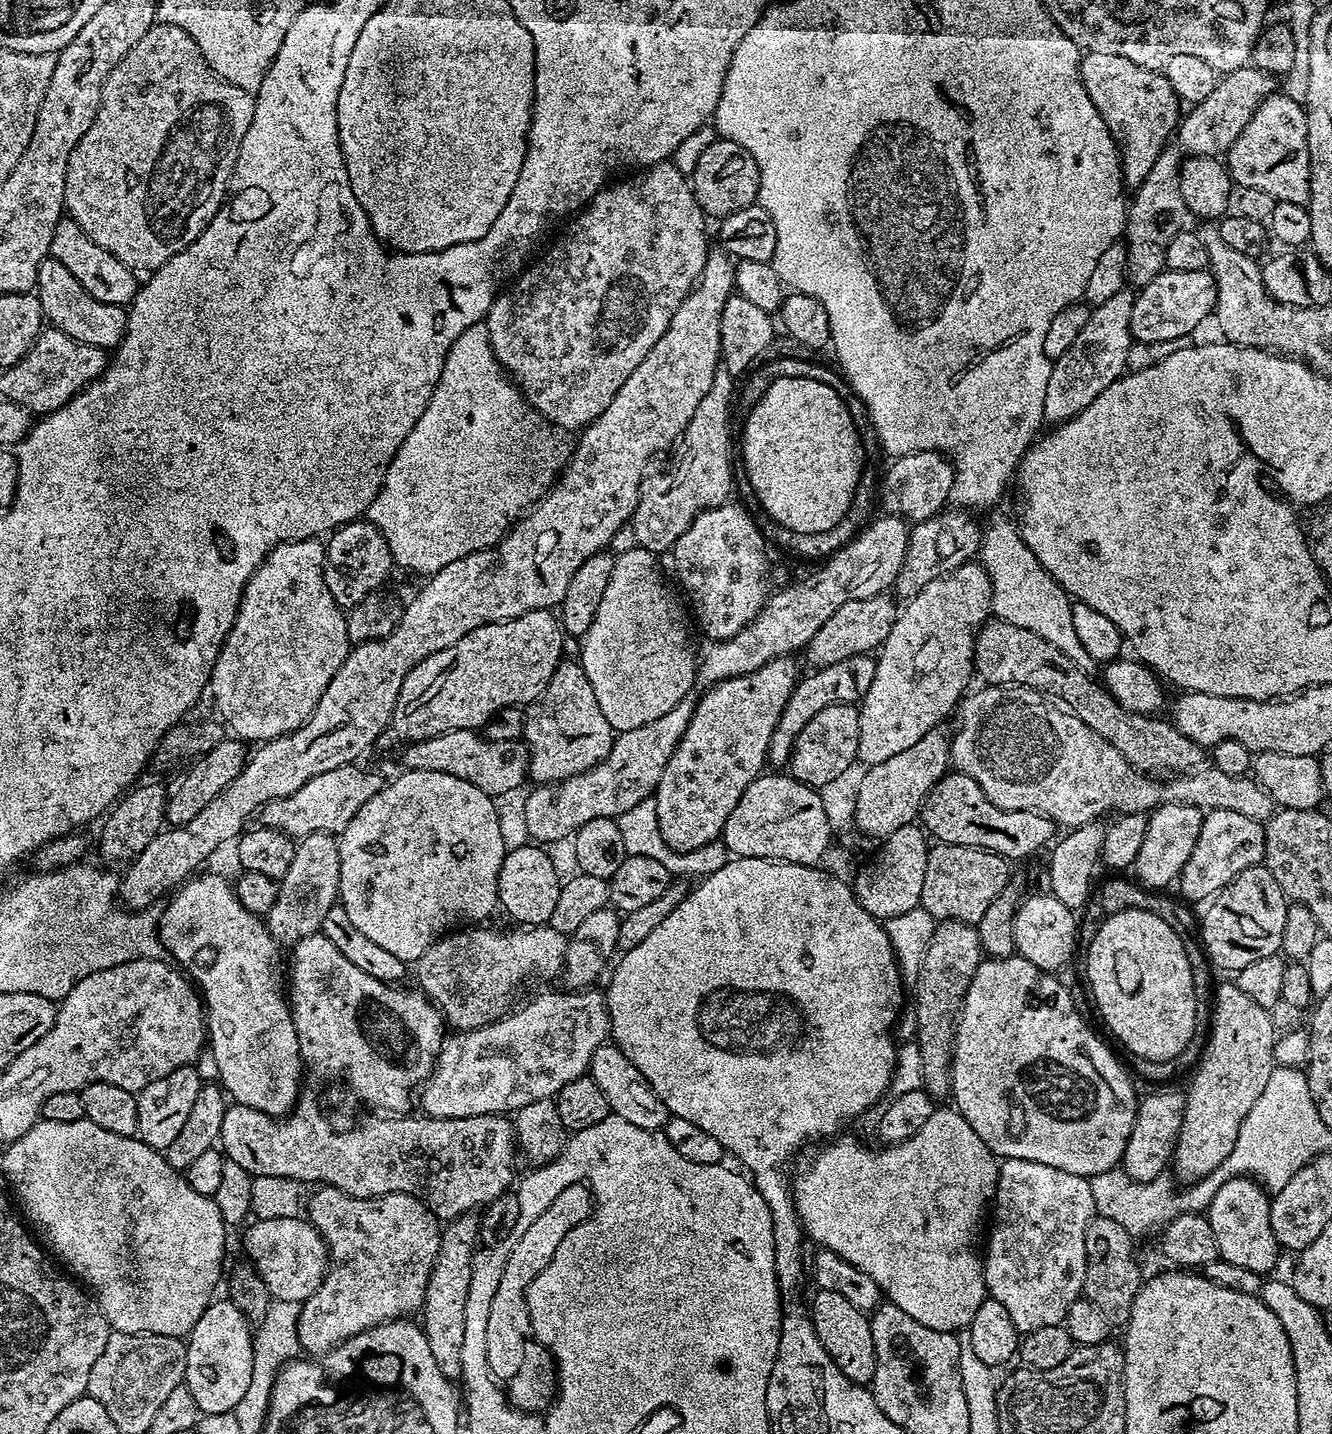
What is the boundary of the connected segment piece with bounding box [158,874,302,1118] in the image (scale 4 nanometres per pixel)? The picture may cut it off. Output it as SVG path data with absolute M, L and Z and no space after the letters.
M201 874L193 875L191 879L181 884L179 888L175 889L171 899L163 905L163 907L165 906L164 913L161 911L158 916L160 941L164 944L165 953L167 953L169 957L171 955L173 956L171 959L191 977L195 987L202 993L202 1000L206 1005L206 1044L210 1052L212 1048L212 1060L216 1063L216 1072L220 1075L218 1080L225 1093L227 1093L235 1103L245 1104L254 1110L262 1110L267 1116L274 1116L277 1118L287 1117L288 1113L296 1107L296 1102L302 1095L302 1089L300 1089L300 1068L302 1072L302 1061L300 1059L300 1047L298 1046L298 1034L294 1030L294 1022L292 1021L290 1000L286 995L286 984L285 981L284 984L280 981L281 945L277 944L275 938L268 932L267 923L265 923L261 917L254 915L250 909L244 907L240 897L236 895L235 887L233 887L229 881L227 884L220 876L200 875Z

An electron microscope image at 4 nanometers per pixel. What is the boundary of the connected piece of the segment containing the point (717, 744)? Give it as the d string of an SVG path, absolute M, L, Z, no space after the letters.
M788 656L774 658L770 662L766 662L766 666L754 670L750 674L742 674L741 676L735 676L729 680L718 682L713 688L707 689L707 691L701 695L704 697L699 697L699 699L696 700L696 709L690 718L690 726L686 726L686 734L682 734L682 742L678 742L674 754L670 754L670 762L666 762L666 770L662 770L662 778L658 782L654 793L660 833L665 842L676 852L698 850L698 846L706 846L712 840L721 839L724 827L726 826L726 818L730 818L730 813L734 811L734 806L738 806L738 798L742 798L746 786L750 786L750 782L757 780L765 771L766 765L768 764L770 738L778 726L778 718L782 718L782 712L786 706L786 702L790 702L792 691L796 689L798 671L796 672L796 664L792 660L795 659L789 658Z

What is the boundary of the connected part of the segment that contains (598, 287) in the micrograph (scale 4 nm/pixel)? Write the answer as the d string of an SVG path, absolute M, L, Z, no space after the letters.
M671 159L661 160L659 164L651 164L649 168L639 169L625 176L628 176L625 180L620 180L617 184L612 182L601 188L569 219L573 220L565 226L564 233L536 261L533 259L497 295L483 321L488 331L490 346L504 371L519 388L529 406L538 415L544 417L549 424L560 430L565 430L564 428L583 429L600 417L602 410L606 410L606 406L610 406L610 402L614 398L614 394L618 394L622 382L626 382L626 378L630 378L630 374L634 374L634 370L642 362L642 358L646 358L646 354L650 354L654 342L658 342L658 338L662 338L662 334L666 332L666 326L670 326L670 318L674 316L674 310L684 301L688 291L696 285L696 279L699 278L710 251L708 236L704 233L705 214L694 198L689 177L681 173Z

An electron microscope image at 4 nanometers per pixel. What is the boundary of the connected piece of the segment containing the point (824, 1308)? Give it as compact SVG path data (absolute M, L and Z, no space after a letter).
M819 1290L815 1295L810 1315L818 1342L822 1342L834 1366L838 1366L838 1370L842 1370L842 1374L846 1374L850 1382L871 1385L876 1365L871 1319L846 1298L842 1298L842 1294L834 1294L834 1290Z

